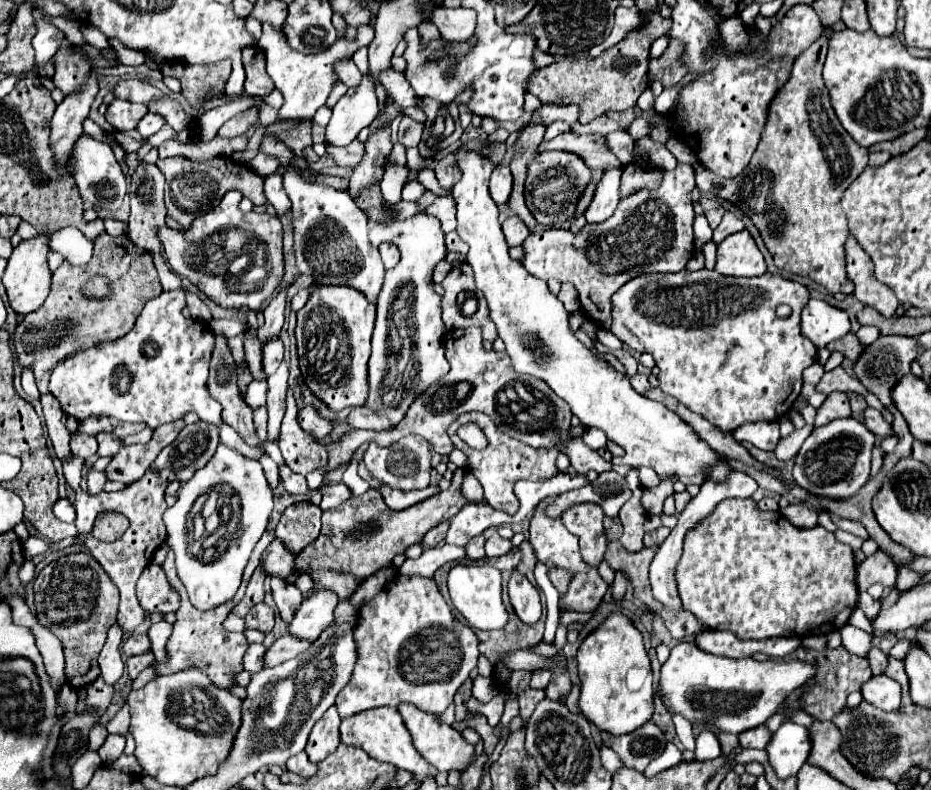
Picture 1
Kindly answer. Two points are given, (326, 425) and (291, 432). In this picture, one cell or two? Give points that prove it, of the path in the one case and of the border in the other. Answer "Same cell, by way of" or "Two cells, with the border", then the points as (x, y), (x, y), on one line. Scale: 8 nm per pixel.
Two cells, with the border (299, 411), (297, 419), (302, 430), (323, 443)

